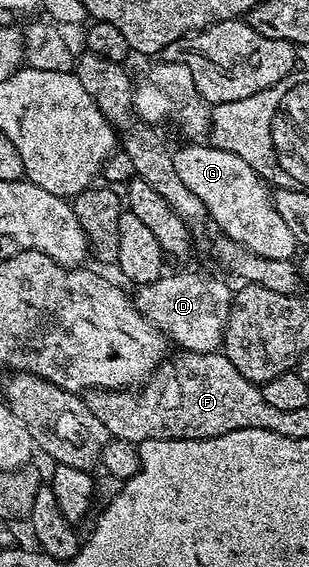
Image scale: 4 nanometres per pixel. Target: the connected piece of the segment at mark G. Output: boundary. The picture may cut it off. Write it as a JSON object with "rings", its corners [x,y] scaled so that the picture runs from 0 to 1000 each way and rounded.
{"rings":[[[676,252],[602,254],[615,256],[560,265],[570,302],[599,328],[660,358],[676,388],[693,388],[718,411],[735,416],[748,411],[848,411],[848,404],[887,397],[887,383],[906,377],[887,363],[877,335],[864,321],[777,280],[777,273],[751,273]]]}

